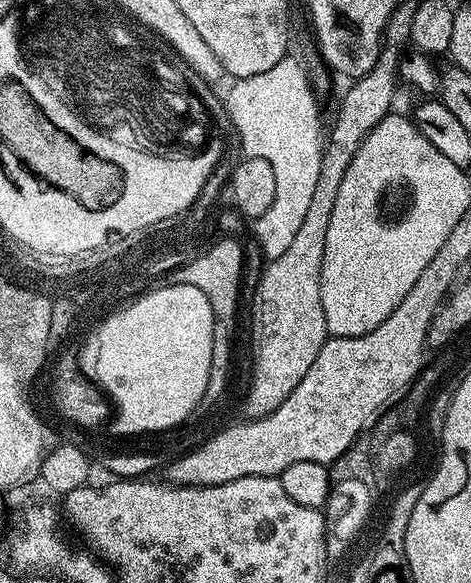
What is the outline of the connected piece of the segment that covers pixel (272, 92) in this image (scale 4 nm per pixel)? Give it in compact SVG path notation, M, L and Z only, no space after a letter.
M293 57L276 61L272 69L256 73L247 79L234 79L224 104L233 130L238 130L245 154L251 159L263 159L272 165L276 177L276 198L265 213L253 220L253 238L267 260L280 257L292 237L296 237L306 216L316 181L320 177L320 161L324 146L324 123L318 108L319 96L308 71Z

